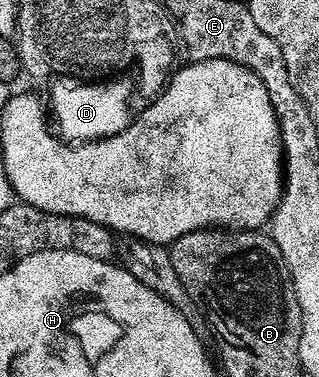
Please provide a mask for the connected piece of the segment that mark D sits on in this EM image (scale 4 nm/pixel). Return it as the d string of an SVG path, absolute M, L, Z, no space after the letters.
M76 76L56 77L53 89L49 92L49 100L53 103L51 116L57 119L56 131L60 133L66 141L85 142L90 140L96 142L105 140L109 136L119 134L128 126L131 119L129 112L129 84L125 78L109 78L106 84L101 82L90 82L85 78Z

